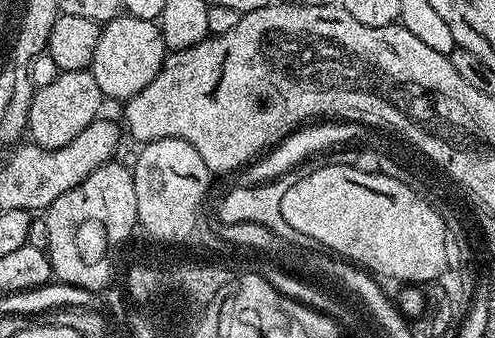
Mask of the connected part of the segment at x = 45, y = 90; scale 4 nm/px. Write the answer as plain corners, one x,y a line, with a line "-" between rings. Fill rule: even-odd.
90,70
60,71
54,81
38,88
29,105
29,121
27,130
34,146
43,147
47,151
56,151
58,147
69,145
81,129
85,129
93,120
100,118
99,111
105,104
101,89
97,89
97,81
93,81

